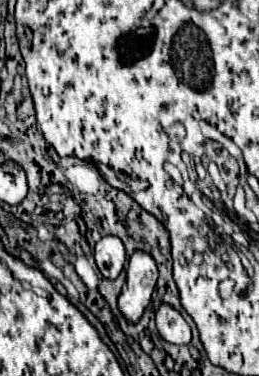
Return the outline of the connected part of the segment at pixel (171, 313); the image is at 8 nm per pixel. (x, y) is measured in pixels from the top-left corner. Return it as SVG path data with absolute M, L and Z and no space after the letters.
M159 307L155 313L155 323L157 323L159 335L167 343L187 345L191 341L191 329L175 307Z

